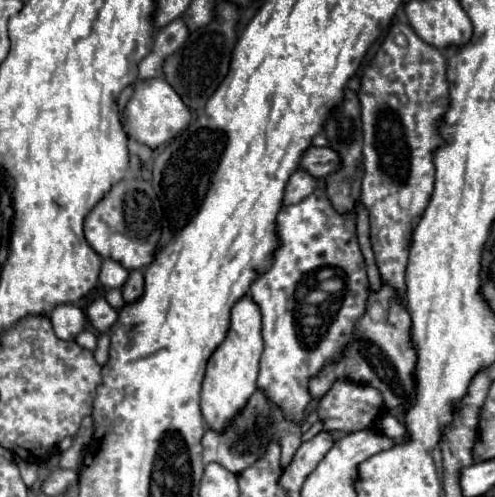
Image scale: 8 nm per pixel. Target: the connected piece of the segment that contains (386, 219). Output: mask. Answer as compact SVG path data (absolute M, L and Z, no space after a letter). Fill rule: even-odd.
M395 23L395 25L389 29L389 33L387 33L385 41L381 43L379 51L375 53L373 61L365 67L365 71L363 71L363 75L361 75L361 89L359 89L359 93L357 93L357 95L359 95L359 101L361 101L361 117L363 117L363 167L365 167L363 187L361 187L361 203L369 209L369 217L371 217L371 245L373 245L373 253L375 253L375 261L377 261L379 273L381 273L383 281L391 283L391 285L399 291L399 297L401 297L401 299L403 299L403 295L405 295L405 269L407 269L407 257L409 257L409 245L411 245L413 229L415 229L415 225L419 223L419 219L421 219L421 215L423 215L423 211L425 211L425 207L427 207L427 201L429 201L429 197L431 197L431 193L433 193L435 165L433 165L431 153L433 153L433 149L437 149L437 147L443 143L441 137L439 137L439 133L435 133L435 131L437 131L437 123L439 123L441 115L443 115L443 113L447 111L447 107L449 107L449 81L447 81L445 69L447 69L447 59L445 59L445 55L443 55L441 49L437 49L437 47L425 43L421 37L417 37L409 23ZM397 33L403 33L403 35L407 37L407 45L405 45L405 47L399 47L399 45L393 41L393 37L395 37Z

